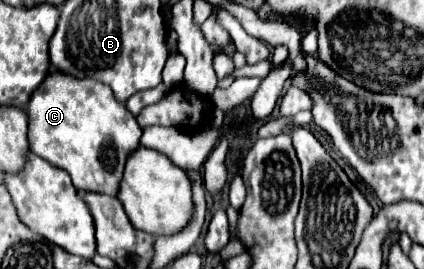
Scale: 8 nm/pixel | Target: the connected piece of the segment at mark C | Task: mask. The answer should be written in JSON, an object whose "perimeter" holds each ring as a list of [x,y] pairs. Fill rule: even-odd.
{"perimeter":[[[48,74],[48,78],[40,84],[40,88],[32,94],[28,102],[28,138],[34,154],[50,162],[52,166],[60,166],[66,170],[74,182],[74,186],[82,192],[98,192],[116,196],[120,190],[120,180],[124,174],[124,164],[128,156],[140,146],[142,128],[136,124],[136,118],[128,112],[128,108],[118,102],[112,94],[112,88],[100,84],[98,80],[78,80],[68,74]]]}

